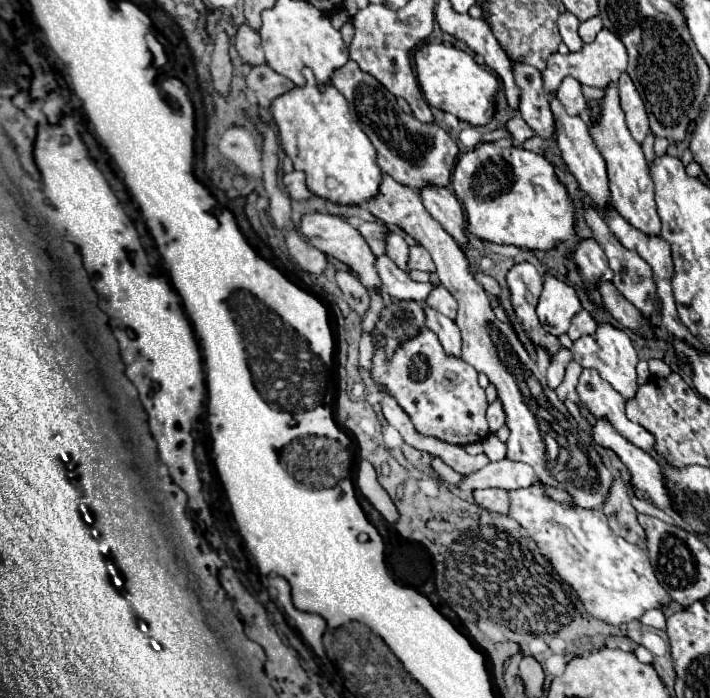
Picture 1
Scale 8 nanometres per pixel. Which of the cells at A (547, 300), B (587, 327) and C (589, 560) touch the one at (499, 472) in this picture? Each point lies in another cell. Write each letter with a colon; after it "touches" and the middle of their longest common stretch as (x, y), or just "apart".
A: apart
B: apart
C: touches (523, 487)

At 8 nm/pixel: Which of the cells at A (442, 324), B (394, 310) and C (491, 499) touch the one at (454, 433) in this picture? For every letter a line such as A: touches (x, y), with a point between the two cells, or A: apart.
A: touches (441, 344)
B: touches (398, 347)
C: apart

